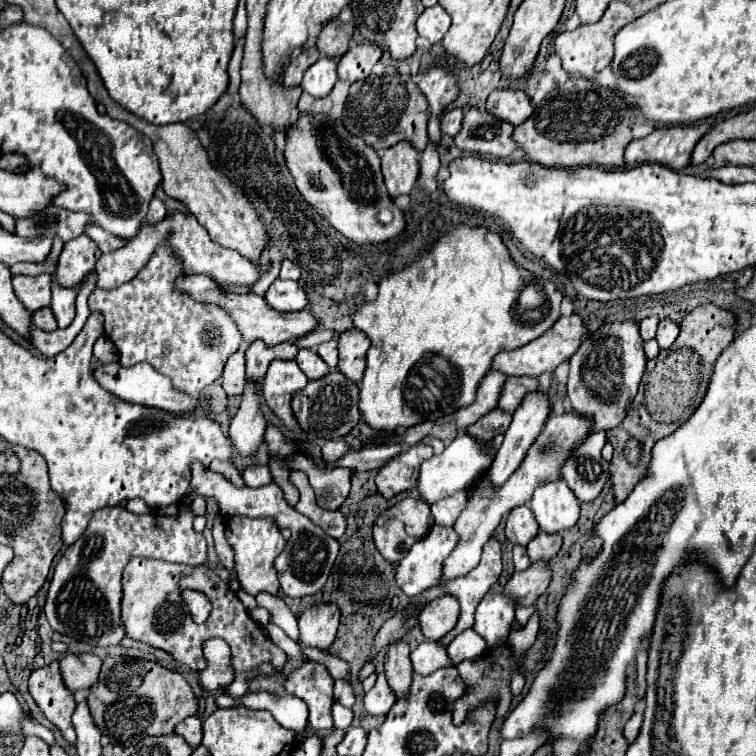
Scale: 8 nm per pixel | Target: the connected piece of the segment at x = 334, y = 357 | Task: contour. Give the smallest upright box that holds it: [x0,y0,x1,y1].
[318,340,338,370]

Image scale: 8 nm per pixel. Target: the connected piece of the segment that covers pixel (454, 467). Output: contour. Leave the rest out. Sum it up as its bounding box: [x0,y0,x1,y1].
[416,432,503,504]

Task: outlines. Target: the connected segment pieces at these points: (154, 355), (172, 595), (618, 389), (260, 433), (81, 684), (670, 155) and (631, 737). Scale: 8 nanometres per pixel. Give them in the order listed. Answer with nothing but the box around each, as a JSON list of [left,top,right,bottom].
[[88,244,242,396],[122,558,286,672],[568,320,646,432],[230,380,266,454],[60,652,102,690],[626,124,710,170],[623,713,643,744]]

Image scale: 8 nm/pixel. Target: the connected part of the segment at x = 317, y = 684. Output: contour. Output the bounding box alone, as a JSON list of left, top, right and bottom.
[282,662,334,730]

